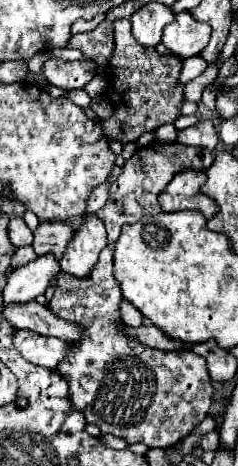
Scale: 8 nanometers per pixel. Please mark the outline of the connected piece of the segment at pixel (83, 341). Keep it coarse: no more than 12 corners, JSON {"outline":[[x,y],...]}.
{"outline":[[112,248],[60,272],[48,310],[84,330],[56,372],[72,406],[164,448],[208,416],[208,364],[124,334]]}

